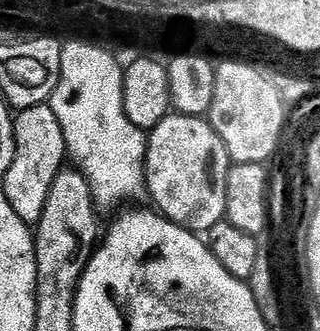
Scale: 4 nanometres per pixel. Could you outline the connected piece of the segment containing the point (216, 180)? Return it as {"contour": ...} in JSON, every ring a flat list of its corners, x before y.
{"contour":[[172,113,161,124,150,131,147,139,147,168,145,171,145,190,156,202,158,213,181,228,192,232,210,232,213,224,224,221,225,184,227,174,232,168,231,157,227,154,221,136,213,129,206,117,194,118,188,114]]}

